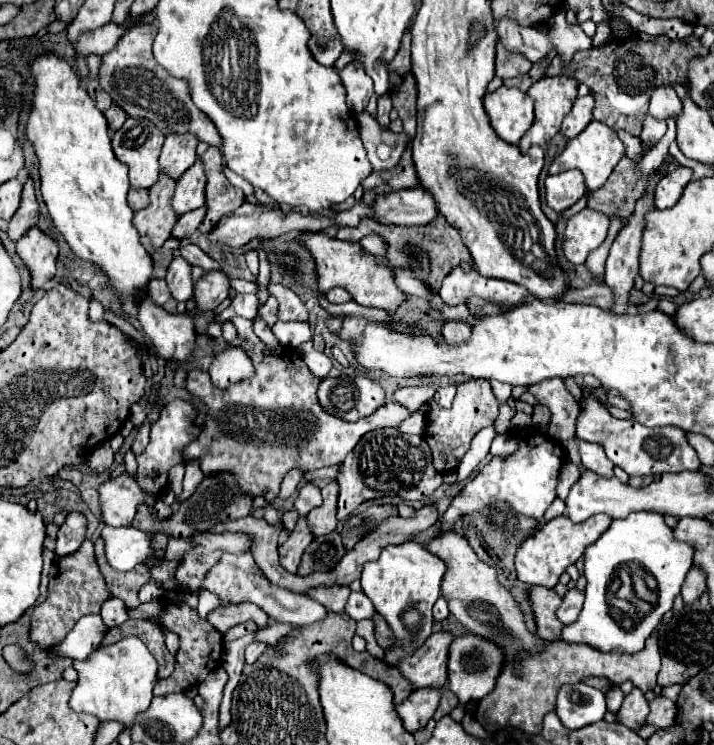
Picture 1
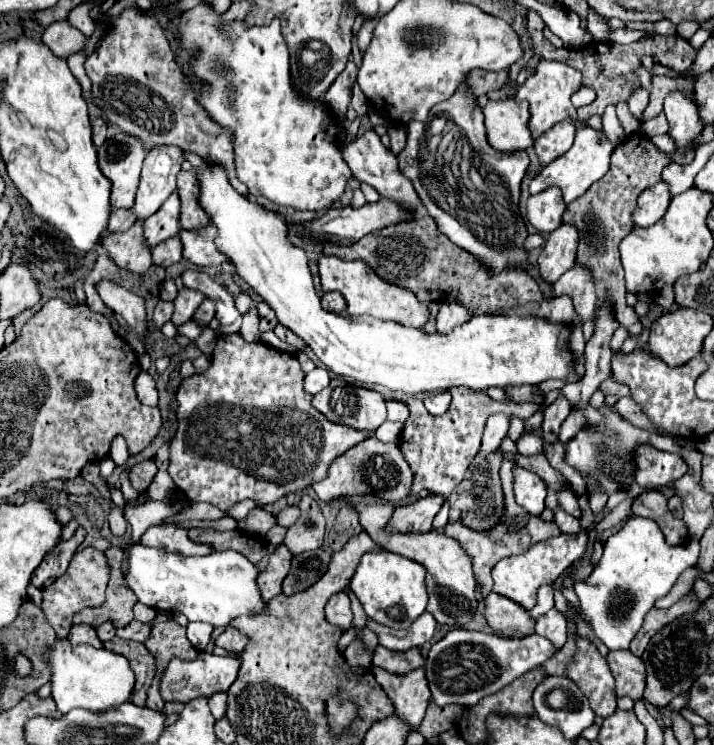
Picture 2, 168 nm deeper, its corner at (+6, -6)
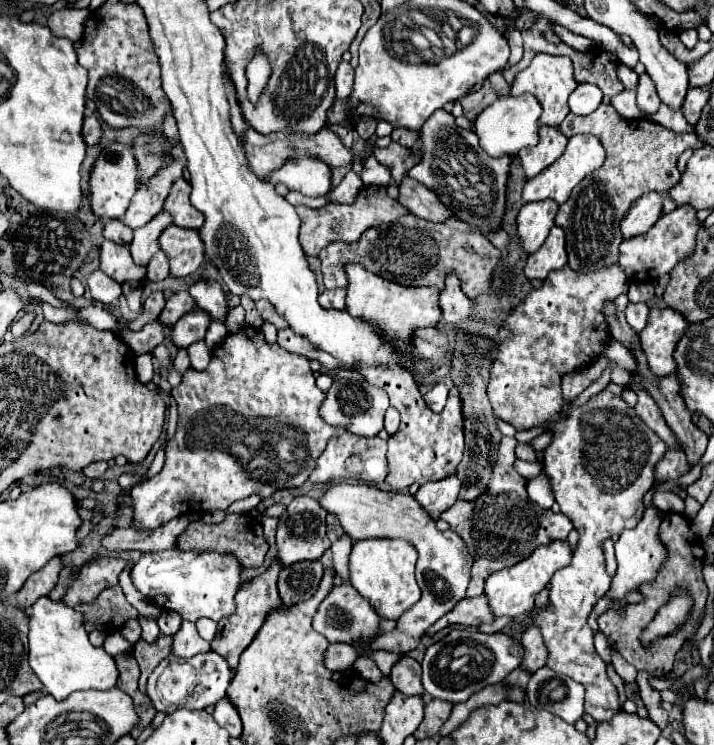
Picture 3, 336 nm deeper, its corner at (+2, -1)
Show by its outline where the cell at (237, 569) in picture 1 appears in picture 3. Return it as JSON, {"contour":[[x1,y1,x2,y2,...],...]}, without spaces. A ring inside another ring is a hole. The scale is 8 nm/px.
{"contour":[[162,550,146,552,132,566,130,578,138,592,156,596,164,610,178,612,184,620,196,622,200,618,222,620,234,612,234,596,238,592,242,566,234,556,222,556,214,552,180,552]]}

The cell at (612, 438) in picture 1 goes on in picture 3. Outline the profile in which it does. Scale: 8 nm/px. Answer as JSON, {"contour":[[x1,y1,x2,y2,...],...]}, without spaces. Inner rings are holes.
{"contour":[[666,450,664,458,656,464,656,480,676,480,690,470,682,450]]}

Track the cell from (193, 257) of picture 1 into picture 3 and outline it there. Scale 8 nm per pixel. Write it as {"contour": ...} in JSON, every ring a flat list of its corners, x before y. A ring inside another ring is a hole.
{"contour":[[200,280,200,282,192,284,188,292,194,298,198,308,208,312,216,320,226,320,228,302,216,280]]}

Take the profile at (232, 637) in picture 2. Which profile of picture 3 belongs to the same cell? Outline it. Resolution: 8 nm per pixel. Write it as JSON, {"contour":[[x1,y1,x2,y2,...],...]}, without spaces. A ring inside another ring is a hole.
{"contour":[[272,562,272,566,262,572,258,578,254,580,248,580,236,594,234,598,234,604,236,604,236,610,234,614,230,614,230,618,222,618,222,622,218,622,218,632,214,636,214,640,210,642,210,648,214,652,218,652,222,658,226,658,228,666,234,670,238,666,238,658,240,654,250,646,250,642,254,640,254,636,258,634,258,630,262,628,262,622,266,620,268,612,270,610,276,610,278,606,282,606,280,602,280,596,278,596,278,588,276,588,276,580,278,580,278,574,280,574,282,566,278,562]]}

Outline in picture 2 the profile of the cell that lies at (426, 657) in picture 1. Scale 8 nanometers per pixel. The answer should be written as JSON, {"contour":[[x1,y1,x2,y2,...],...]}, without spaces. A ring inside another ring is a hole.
{"contour":[[374,667,372,673,392,699,396,715,416,729,430,703,430,687,426,683,424,667,410,671,410,675,390,675,390,671,382,671,382,667]]}

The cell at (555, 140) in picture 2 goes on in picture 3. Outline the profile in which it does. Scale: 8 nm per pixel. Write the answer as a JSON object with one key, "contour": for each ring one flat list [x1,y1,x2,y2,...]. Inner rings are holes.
{"contour":[[540,126,540,142,534,148,524,148,518,152,524,176,534,178,546,166,556,162,562,156,566,142,568,142,568,138,558,128]]}

